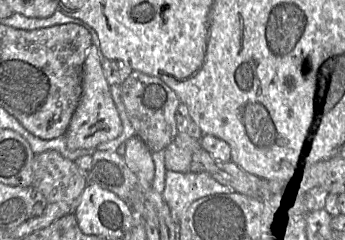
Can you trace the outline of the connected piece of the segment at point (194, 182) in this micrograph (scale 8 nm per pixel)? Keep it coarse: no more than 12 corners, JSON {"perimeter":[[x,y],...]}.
{"perimeter":[[167,170],[174,220],[195,200],[230,190],[206,172]]}

